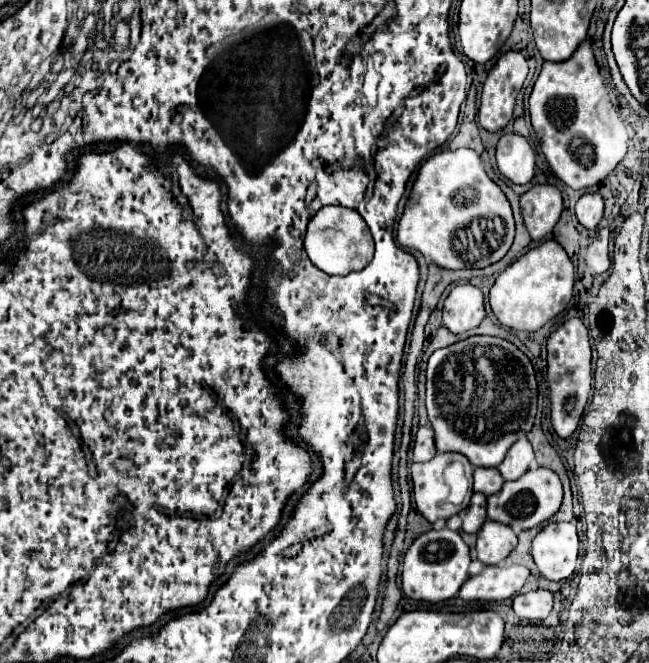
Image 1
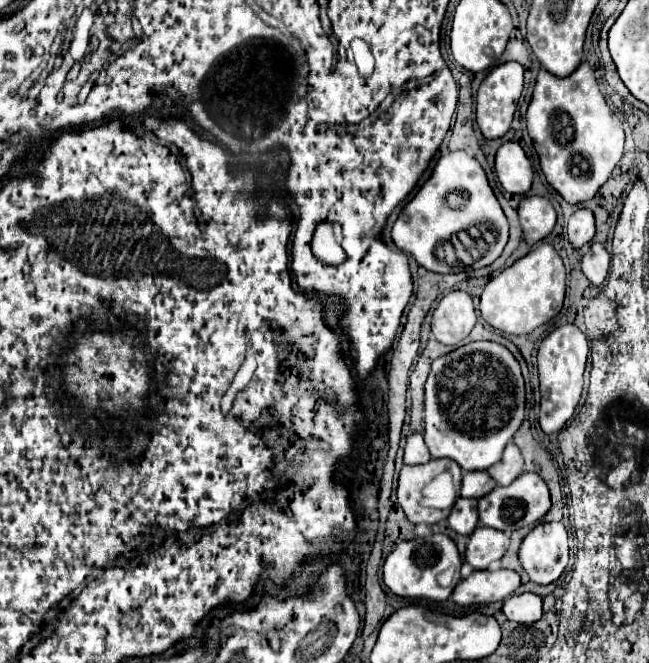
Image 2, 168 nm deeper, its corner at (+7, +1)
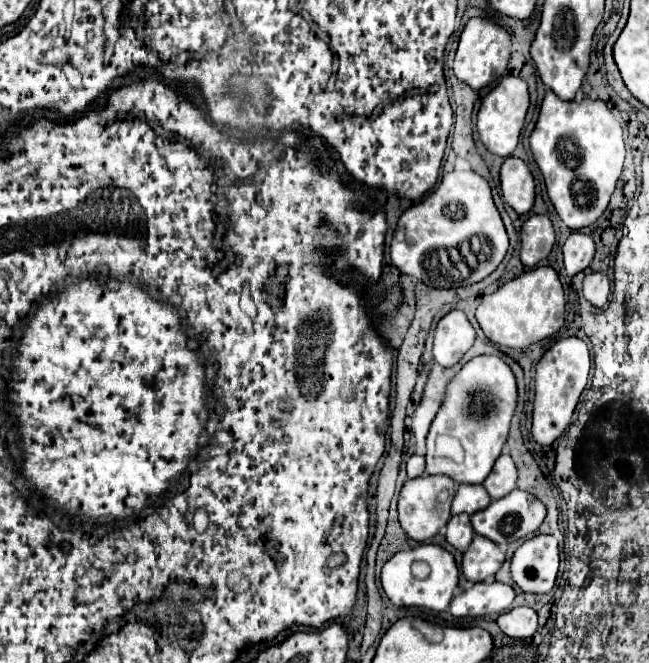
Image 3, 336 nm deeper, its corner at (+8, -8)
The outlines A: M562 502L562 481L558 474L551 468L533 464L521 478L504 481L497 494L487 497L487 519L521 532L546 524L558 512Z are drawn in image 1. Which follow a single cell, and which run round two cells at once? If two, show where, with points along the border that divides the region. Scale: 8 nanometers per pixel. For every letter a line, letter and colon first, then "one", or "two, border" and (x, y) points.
A: one

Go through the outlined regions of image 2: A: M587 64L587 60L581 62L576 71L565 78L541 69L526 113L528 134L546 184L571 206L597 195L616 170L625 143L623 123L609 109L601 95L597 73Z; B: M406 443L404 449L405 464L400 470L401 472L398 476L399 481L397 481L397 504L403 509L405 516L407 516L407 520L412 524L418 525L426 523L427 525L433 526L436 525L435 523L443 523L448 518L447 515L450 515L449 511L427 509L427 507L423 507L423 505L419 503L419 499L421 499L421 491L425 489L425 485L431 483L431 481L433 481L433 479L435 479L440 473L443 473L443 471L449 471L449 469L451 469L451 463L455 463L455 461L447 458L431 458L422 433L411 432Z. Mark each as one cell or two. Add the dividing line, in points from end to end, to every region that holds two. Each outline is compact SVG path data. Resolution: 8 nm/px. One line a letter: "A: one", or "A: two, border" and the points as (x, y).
A: one
B: two, border (432, 458), (427, 462), (419, 464), (405, 464)

